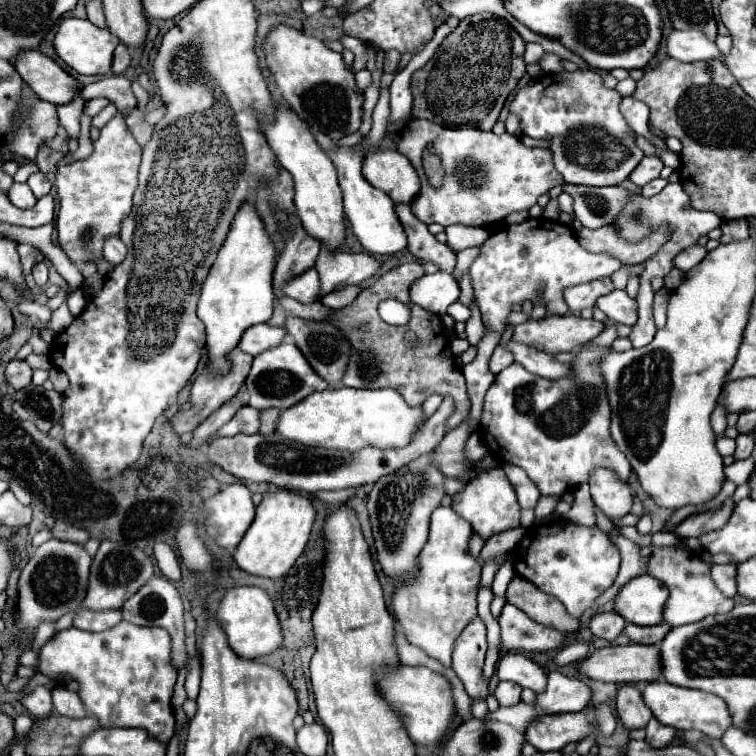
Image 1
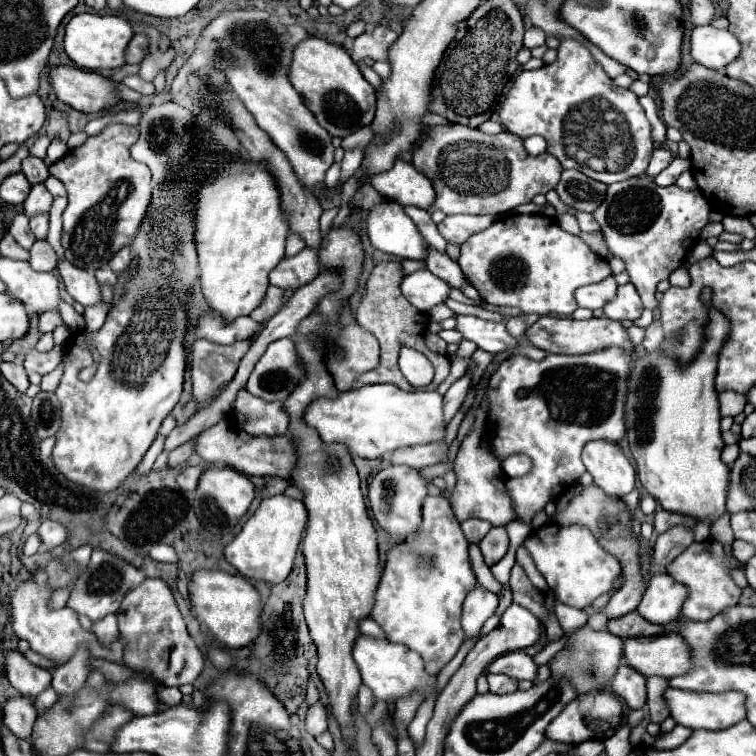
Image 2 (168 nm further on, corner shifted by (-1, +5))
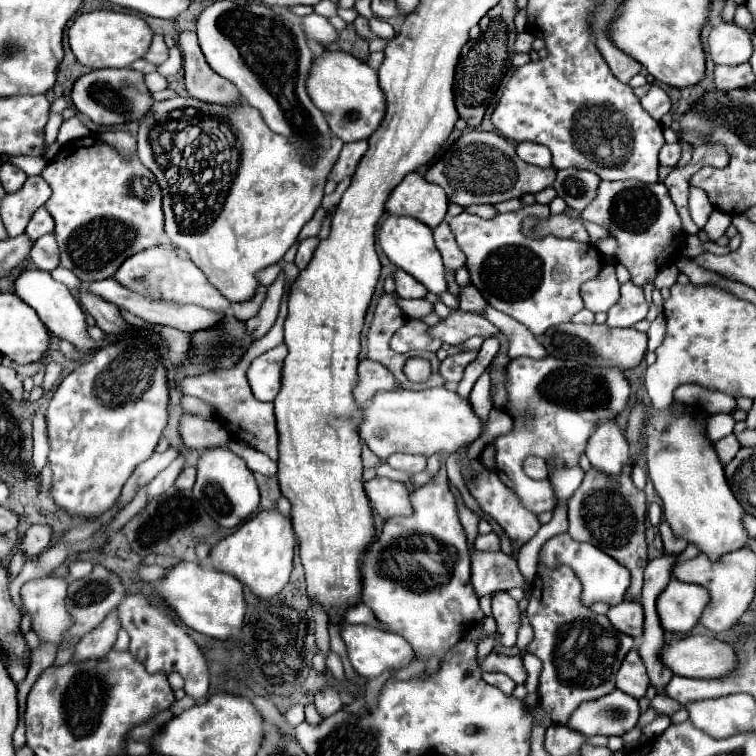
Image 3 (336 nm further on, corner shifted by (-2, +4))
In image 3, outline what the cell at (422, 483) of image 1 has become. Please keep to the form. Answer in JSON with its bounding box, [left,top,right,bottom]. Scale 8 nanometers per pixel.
[364,477,410,517]

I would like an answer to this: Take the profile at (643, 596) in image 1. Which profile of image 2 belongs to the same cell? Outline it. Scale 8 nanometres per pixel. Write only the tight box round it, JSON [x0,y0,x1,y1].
[637,572,685,624]

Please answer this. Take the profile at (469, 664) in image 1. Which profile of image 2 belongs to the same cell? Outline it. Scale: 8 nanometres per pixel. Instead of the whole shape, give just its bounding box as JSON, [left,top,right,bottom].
[461,586,495,640]

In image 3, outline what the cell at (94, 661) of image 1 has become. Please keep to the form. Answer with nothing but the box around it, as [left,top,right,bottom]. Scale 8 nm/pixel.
[22,575,70,643]

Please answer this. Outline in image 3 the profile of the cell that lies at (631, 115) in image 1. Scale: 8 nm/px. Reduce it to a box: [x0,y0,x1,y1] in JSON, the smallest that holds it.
[640,83,672,121]

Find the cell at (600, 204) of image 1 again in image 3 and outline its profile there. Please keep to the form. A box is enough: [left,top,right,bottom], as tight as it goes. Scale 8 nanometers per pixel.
[554,169,600,211]

